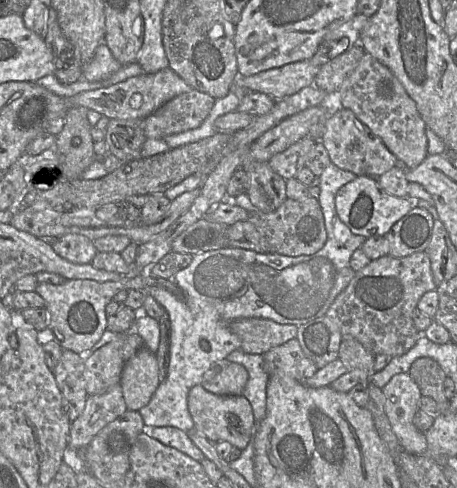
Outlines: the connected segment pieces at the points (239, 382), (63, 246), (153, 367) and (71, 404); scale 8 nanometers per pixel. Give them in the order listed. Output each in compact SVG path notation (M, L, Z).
M224 358L213 363L204 373L201 385L217 395L241 395L248 379L243 365Z
M66 234L49 242L60 257L75 264L89 264L97 253L93 241L80 234Z
M146 347L136 352L125 363L120 384L128 410L146 406L160 384L155 354Z
M63 350L61 359L52 371L62 394L63 412L70 422L77 419L85 408L86 385L84 360L70 350Z

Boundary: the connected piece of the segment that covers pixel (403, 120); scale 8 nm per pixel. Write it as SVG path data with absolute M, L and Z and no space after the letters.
M365 53L339 89L343 108L351 110L407 168L417 167L428 155L426 124L416 103L396 76L371 54Z

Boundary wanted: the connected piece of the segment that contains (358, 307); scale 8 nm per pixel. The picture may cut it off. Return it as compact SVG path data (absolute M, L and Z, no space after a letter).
M425 251L401 258L386 255L357 271L325 315L338 327L342 337L354 338L374 356L385 354L393 358L408 352L421 334L425 335L415 327L413 314L420 298L436 288Z

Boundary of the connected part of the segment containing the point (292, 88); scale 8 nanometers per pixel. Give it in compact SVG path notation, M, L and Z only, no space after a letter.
M302 60L271 68L250 76L240 76L237 83L250 92L262 92L272 98L282 99L314 85L320 67Z

